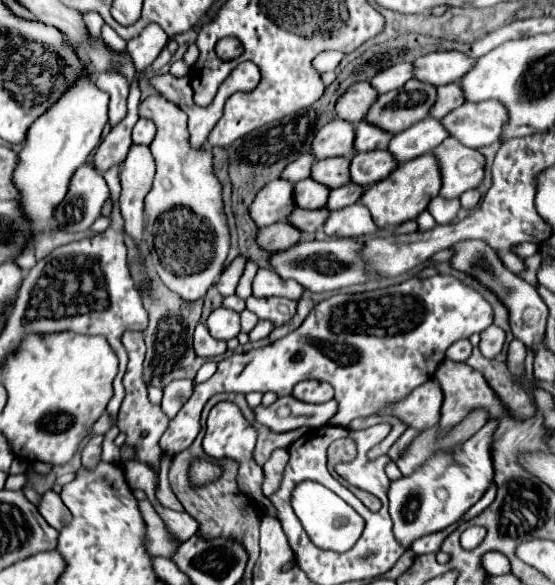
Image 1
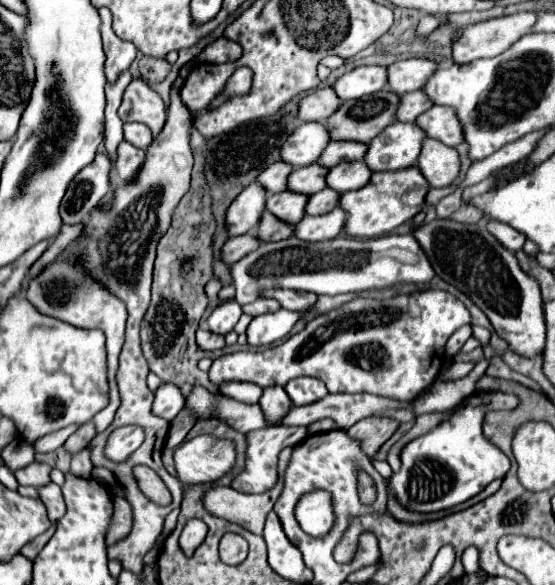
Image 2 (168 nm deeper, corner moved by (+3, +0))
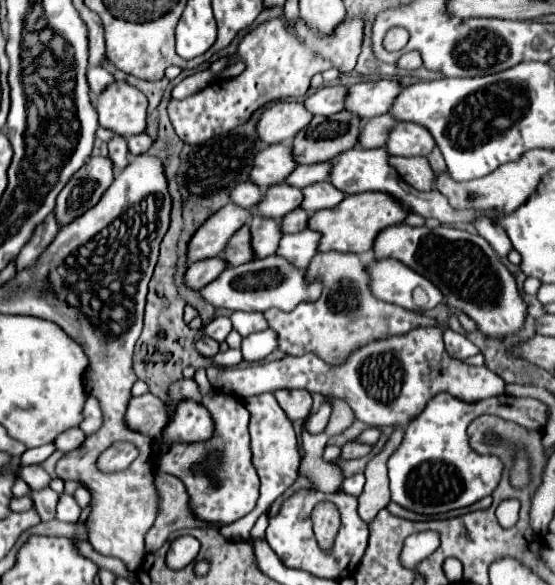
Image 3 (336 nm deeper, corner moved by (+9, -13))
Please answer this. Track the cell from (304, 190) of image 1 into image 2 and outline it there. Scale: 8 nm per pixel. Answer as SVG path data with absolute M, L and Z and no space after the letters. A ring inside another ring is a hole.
M284 190L284 192L268 196L266 210L270 210L280 220L294 224L294 222L300 222L306 216L306 204L308 204L306 194Z

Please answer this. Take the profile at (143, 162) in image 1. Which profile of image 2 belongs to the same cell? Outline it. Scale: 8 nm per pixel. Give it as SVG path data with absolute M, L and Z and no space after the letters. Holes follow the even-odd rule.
M122 142L120 148L118 148L118 162L116 162L120 180L126 182L126 184L134 182L140 168L142 168L142 164L144 164L144 160L146 160L144 150L140 150L140 148L136 148L136 146L128 144L128 142Z

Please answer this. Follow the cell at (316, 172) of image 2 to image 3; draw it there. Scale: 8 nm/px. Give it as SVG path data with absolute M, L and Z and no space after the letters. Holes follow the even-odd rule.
M286 183L270 185L270 189L264 191L260 203L254 207L252 213L278 221L286 213L294 211L298 207L298 201L302 201L302 191L300 189L294 189Z

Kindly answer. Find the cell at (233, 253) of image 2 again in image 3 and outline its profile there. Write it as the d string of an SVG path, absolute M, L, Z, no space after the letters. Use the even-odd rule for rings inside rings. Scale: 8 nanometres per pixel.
M220 257L190 263L184 273L184 283L186 283L186 287L200 291L208 283L212 283L222 273L222 269L226 269L226 263Z

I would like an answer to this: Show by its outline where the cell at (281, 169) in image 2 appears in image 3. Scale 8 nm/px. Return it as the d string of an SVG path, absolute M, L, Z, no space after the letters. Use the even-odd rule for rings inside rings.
M246 181L242 185L236 185L230 191L232 203L236 203L238 207L244 207L244 209L252 209L252 205L258 203L258 197L260 195L262 195L262 191L260 189L254 189L254 185L250 185L250 181Z

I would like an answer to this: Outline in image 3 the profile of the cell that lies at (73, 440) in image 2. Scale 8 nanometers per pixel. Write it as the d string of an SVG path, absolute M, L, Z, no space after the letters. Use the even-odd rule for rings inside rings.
M72 427L72 429L62 431L62 433L54 439L54 445L56 445L56 449L60 449L62 453L68 453L70 449L76 449L78 445L82 445L84 437L86 437L86 435L82 433L82 429Z

